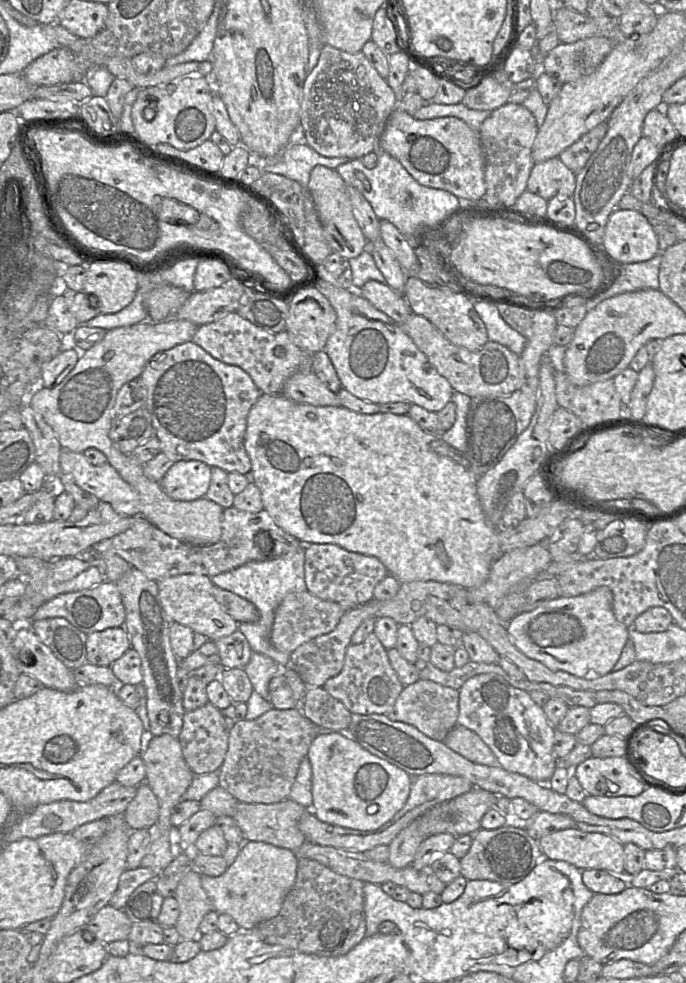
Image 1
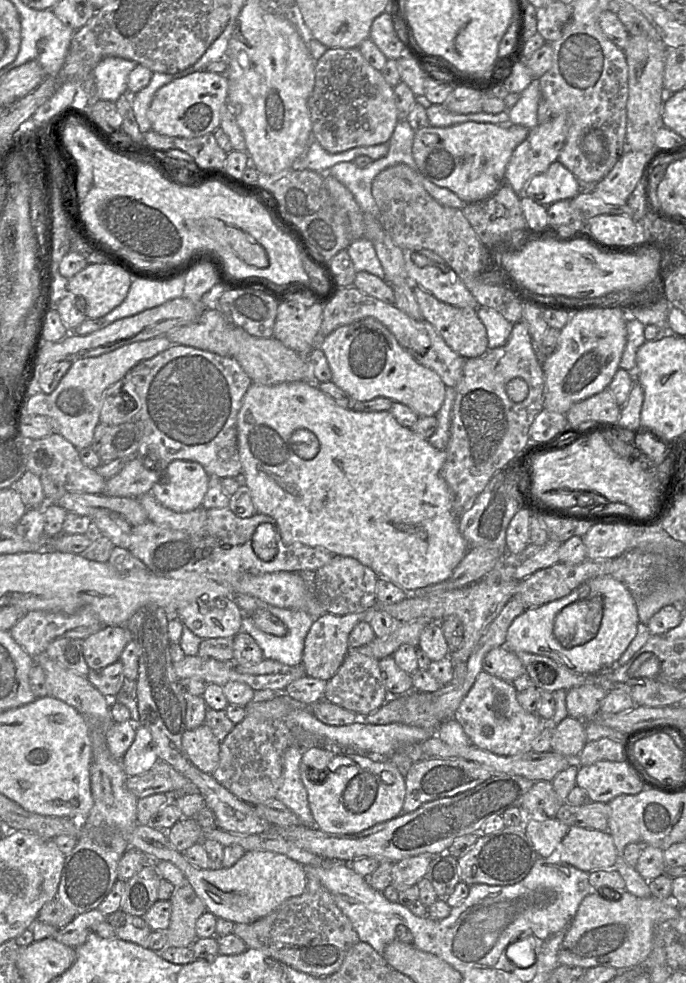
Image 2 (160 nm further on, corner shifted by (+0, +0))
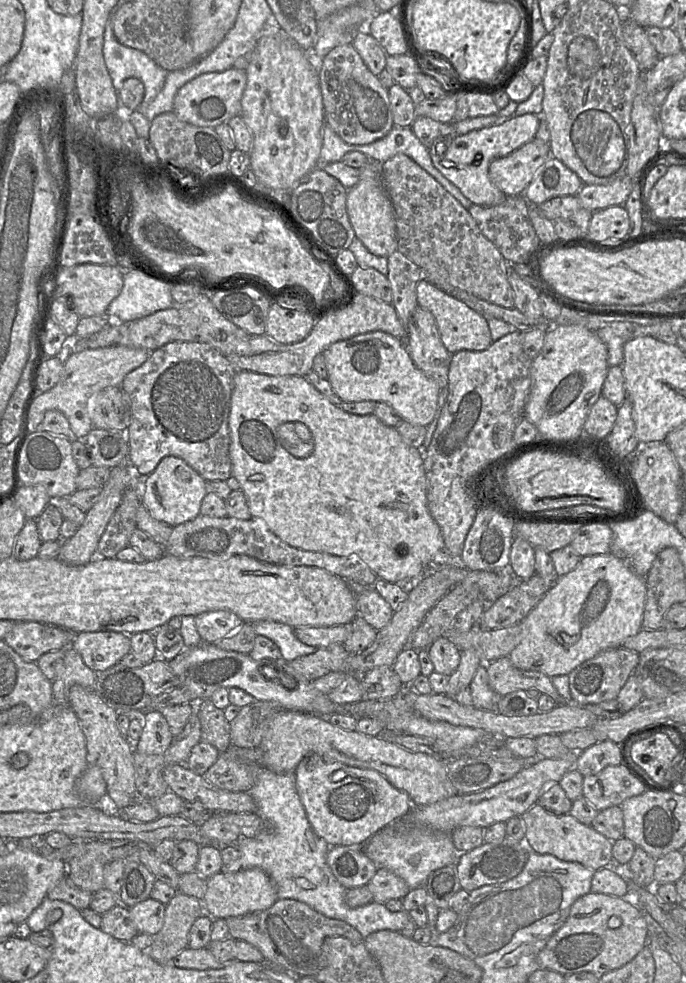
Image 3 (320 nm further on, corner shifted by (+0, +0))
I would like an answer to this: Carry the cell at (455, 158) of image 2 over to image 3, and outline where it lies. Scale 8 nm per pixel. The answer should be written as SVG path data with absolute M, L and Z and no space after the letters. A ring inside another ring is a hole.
M524 114L513 117L501 125L473 130L463 135L446 135L437 138L429 148L433 165L453 183L473 204L495 206L503 203L506 195L489 179L488 167L494 159L507 156L535 139L540 116Z

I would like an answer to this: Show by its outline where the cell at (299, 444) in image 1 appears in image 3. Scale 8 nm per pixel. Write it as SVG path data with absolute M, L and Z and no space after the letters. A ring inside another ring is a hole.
M239 370L234 377L229 427L232 476L239 481L247 497L251 516L262 518L269 529L289 546L337 556L357 556L379 579L403 584L407 588L429 570L436 558L443 555L444 541L441 530L427 506L424 454L420 453L419 449L405 444L395 428L383 424L375 415L356 415L345 412L339 405L331 403L305 376L274 376Z

